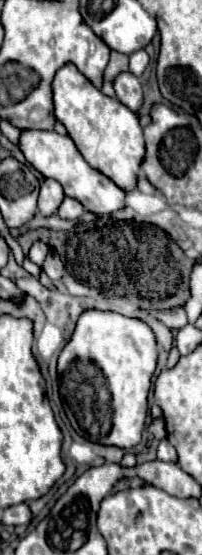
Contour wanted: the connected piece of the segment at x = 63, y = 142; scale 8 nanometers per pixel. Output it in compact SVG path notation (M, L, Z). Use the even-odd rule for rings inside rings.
M29 130L21 134L21 150L33 168L37 168L45 178L55 178L57 182L61 182L65 194L79 200L85 210L102 216L125 208L127 192L113 180L91 168L73 146L73 140L69 136L61 136L53 130Z

